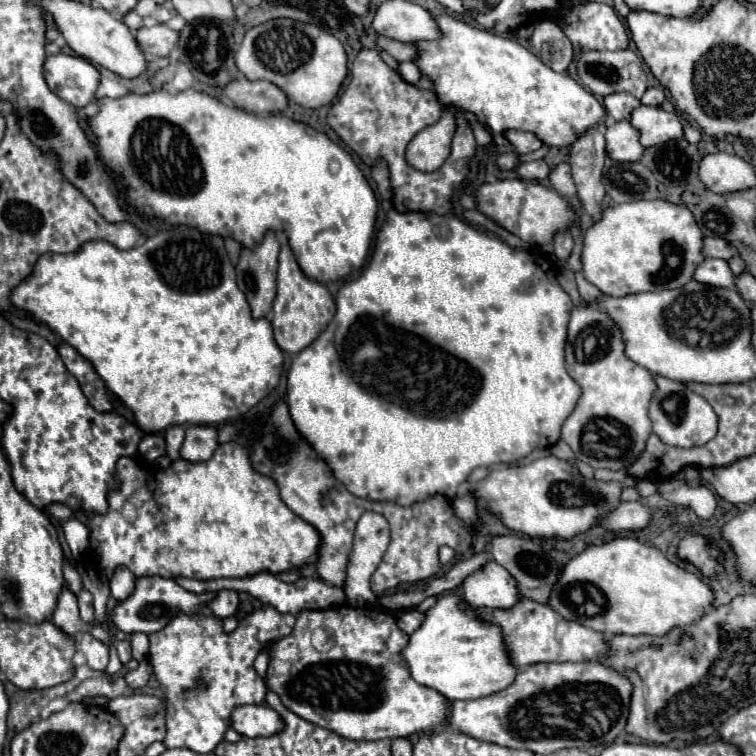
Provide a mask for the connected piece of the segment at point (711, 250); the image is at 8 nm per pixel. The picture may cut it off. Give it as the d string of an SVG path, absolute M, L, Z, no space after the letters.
M705 237L703 253L705 253L705 257L719 257L719 259L725 259L725 261L739 255L737 249L721 237Z

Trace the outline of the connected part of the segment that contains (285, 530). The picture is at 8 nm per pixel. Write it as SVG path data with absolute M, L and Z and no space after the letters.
M237 443L219 445L213 457L205 463L187 463L183 459L171 463L171 467L151 475L141 463L131 457L121 457L117 463L117 477L121 479L121 489L109 493L109 511L105 515L85 517L81 511L75 513L77 519L91 527L89 557L93 563L105 569L107 577L115 573L117 567L125 565L137 577L167 577L177 575L207 581L219 577L251 577L255 573L269 571L273 575L301 569L303 565L317 563L321 535L319 531L295 515L281 499L279 489L273 479L259 475Z

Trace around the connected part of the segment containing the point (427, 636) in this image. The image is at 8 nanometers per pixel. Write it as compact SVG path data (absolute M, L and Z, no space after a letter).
M461 595L437 597L437 603L427 611L425 621L403 649L403 657L417 683L439 691L451 701L487 697L509 687L519 673L519 667L513 665L507 653L501 627L479 619Z

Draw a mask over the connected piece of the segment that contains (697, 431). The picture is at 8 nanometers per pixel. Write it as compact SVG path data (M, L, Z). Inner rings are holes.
M655 377L659 391L655 393L655 399L649 407L649 415L653 421L653 433L667 445L675 447L695 447L711 441L717 435L717 423L719 417L713 411L713 407L697 393L693 393L687 385L665 379L665 377Z

